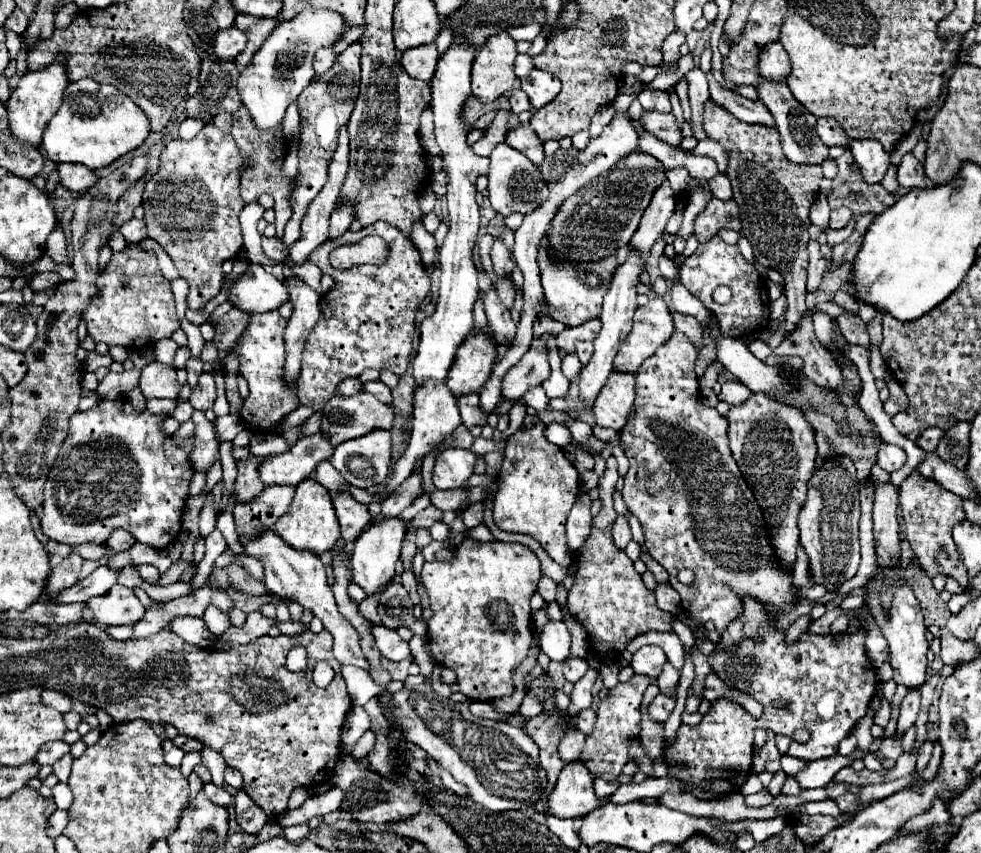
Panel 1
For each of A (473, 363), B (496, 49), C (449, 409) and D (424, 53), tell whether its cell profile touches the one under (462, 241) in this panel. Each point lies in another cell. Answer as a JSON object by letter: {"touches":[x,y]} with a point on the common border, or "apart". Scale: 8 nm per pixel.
{"A":{"touches":[456,352]},"B":{"touches":[470,71]},"C":{"touches":[430,380]},"D":{"touches":[435,69]}}

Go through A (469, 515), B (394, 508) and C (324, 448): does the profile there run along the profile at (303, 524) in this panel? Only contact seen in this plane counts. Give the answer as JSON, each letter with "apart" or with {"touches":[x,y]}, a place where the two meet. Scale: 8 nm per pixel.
{"A":"apart","B":"apart","C":{"touches":[302,481]}}

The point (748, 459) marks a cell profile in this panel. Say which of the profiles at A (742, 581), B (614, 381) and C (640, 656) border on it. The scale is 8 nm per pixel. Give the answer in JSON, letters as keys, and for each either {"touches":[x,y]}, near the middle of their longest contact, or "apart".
{"A":{"touches":[754,497]},"B":"apart","C":"apart"}

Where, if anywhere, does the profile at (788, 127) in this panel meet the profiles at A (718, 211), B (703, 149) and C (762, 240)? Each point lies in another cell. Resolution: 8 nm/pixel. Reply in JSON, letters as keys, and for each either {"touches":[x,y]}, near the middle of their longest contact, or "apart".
{"A":"apart","B":"apart","C":{"touches":[798,163]}}

